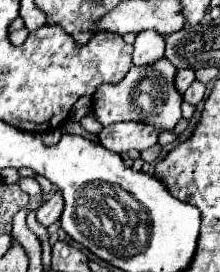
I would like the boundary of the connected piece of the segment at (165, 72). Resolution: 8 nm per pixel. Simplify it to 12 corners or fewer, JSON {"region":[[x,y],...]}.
{"region":[[133,65],[93,95],[103,125],[145,121],[165,131],[181,121],[175,67]]}

